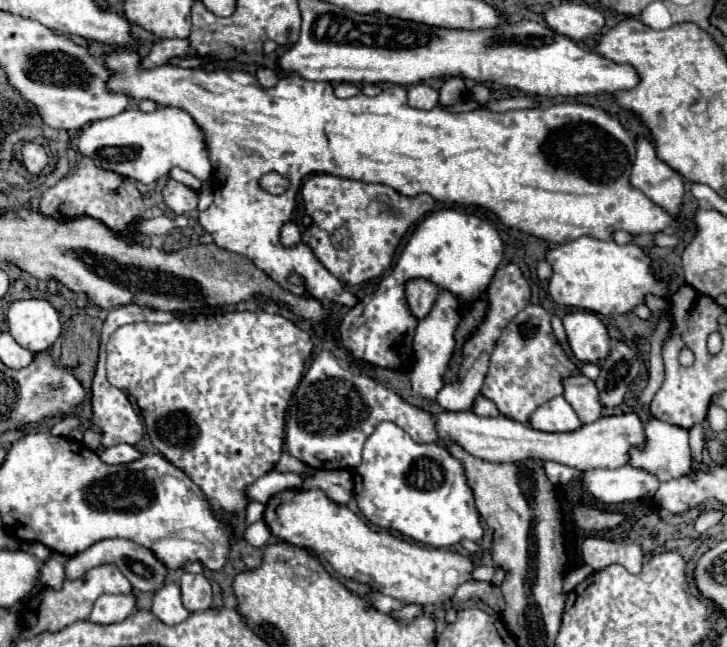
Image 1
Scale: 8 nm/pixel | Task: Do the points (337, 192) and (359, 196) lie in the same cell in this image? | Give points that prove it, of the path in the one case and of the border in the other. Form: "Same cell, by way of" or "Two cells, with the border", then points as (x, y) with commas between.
Same cell, by way of (342, 202)

